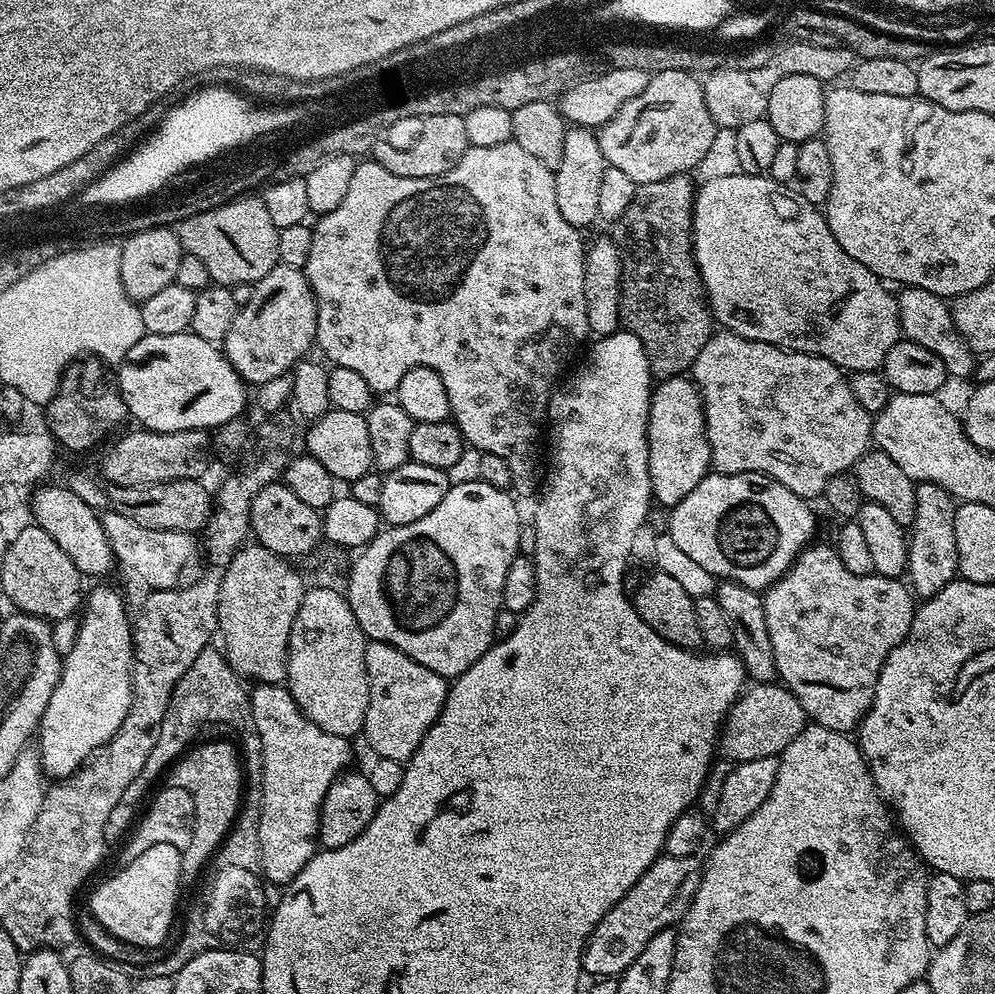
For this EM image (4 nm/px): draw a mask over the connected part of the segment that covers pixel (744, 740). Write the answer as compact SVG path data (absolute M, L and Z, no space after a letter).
M758 682L747 687L728 711L718 738L718 750L733 763L777 757L807 724L807 712L792 692L776 682Z

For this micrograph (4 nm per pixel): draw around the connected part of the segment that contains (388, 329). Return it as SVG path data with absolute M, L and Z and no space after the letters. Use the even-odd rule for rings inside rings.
M512 139L498 146L469 146L466 154L462 154L460 161L449 172L430 178L402 178L398 174L390 174L390 170L368 158L357 163L354 178L350 178L350 186L346 190L346 198L342 198L335 210L330 210L315 222L317 224L312 228L310 258L302 271L316 296L315 347L324 351L323 359L332 360L328 362L337 368L354 370L366 378L376 394L395 393L402 374L412 368L434 370L442 378L442 386L446 386L451 419L459 426L465 441L481 454L498 454L498 458L510 466L511 491L517 497L528 496L532 491L535 493L538 488L535 452L536 443L540 440L539 420L545 419L548 402L561 379L560 371L575 358L580 343L590 336L584 293L586 240L580 237L583 236L581 229L570 226L570 222L558 214L553 169L542 166L538 158L533 158L527 150L522 150L522 146L515 144Z

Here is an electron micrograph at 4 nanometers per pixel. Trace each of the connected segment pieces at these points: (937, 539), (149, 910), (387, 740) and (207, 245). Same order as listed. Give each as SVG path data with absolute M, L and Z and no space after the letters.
M921 483L916 490L916 516L912 519L908 538L908 567L906 580L911 591L920 598L938 594L951 580L958 576L958 550L954 542L953 497L937 484Z
M150 846L146 854L138 854L134 862L123 865L109 880L104 880L92 892L90 907L94 918L118 938L143 948L163 945L172 928L176 899L180 896L181 849L174 846Z
M368 640L364 645L364 653L370 702L366 706L362 736L368 739L376 756L407 762L418 750L430 726L440 717L448 697L449 681L434 674L434 670L426 670L426 666L414 662L414 658L402 654L402 650L393 644L381 640Z
M256 194L237 196L222 206L194 214L178 225L181 249L206 266L213 285L230 289L240 283L256 284L276 268L279 233L280 229L270 222L263 199Z

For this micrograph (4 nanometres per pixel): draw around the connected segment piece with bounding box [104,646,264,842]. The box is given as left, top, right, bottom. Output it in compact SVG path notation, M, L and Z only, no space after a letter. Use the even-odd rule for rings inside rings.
M209 646L202 649L198 658L190 662L186 674L182 674L182 678L174 686L172 697L168 700L164 717L155 735L156 744L150 750L150 758L146 758L146 766L142 766L142 774L138 774L138 778L134 778L134 782L126 786L122 798L118 798L118 806L110 810L110 818L104 827L105 841L119 841L133 827L134 817L137 815L136 803L143 798L144 791L159 778L164 767L165 771L180 756L176 748L183 753L197 739L195 736L203 728L217 728L220 731L217 733L227 734L229 737L237 736L240 739L238 752L242 757L242 772L252 772L252 796L242 796L242 800L248 804L256 804L256 800L262 802L262 742L258 738L258 730L252 717L250 692L244 687L245 681L229 666L227 656L219 647Z

